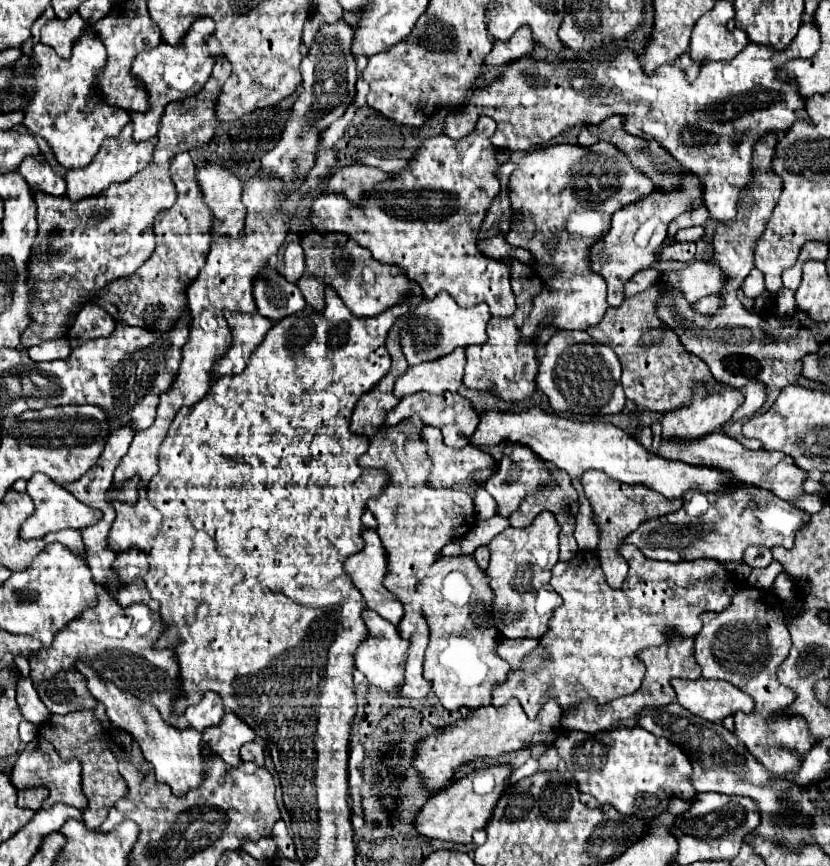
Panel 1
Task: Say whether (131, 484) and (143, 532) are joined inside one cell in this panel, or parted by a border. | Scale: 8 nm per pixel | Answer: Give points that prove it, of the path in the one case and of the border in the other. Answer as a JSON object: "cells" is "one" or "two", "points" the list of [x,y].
{"cells":"two","points":[[113,504],[114,502],[121,502],[122,504],[129,504],[135,506],[139,500],[138,488],[142,486]]}

